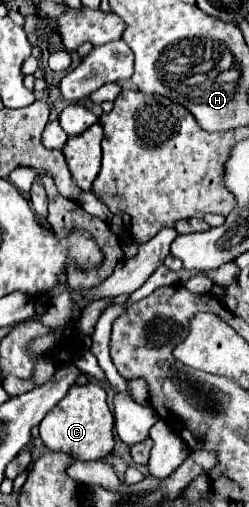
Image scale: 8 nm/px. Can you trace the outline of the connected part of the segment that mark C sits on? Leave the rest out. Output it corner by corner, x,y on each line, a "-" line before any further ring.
90,382
84,386
74,384
68,394
46,414
40,422
40,438
54,452
66,452
76,460
102,460
114,448
112,436
114,416
106,402
106,392
100,384

